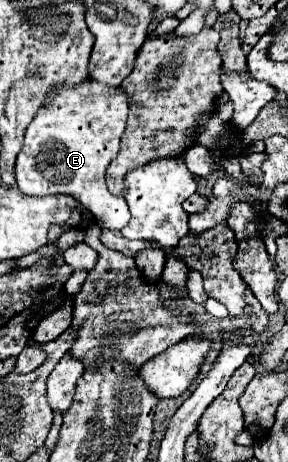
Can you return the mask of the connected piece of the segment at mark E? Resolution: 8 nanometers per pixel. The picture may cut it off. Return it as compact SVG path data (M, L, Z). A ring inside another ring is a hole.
M86 79L78 87L60 89L48 97L52 101L40 107L26 129L24 145L16 157L16 185L24 195L72 195L96 215L102 229L122 229L130 219L130 211L124 199L116 199L108 191L104 175L106 167L118 155L120 137L126 127L126 93L122 87Z

